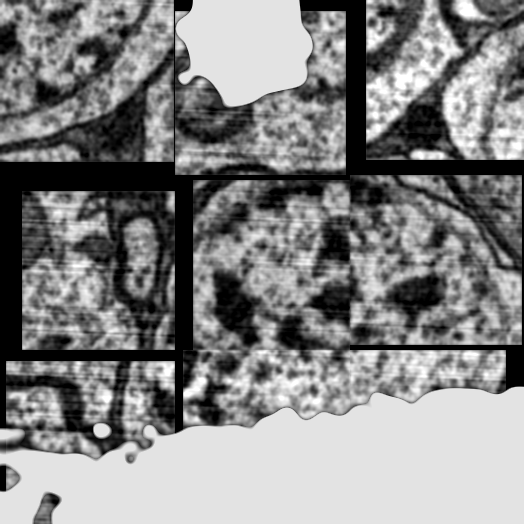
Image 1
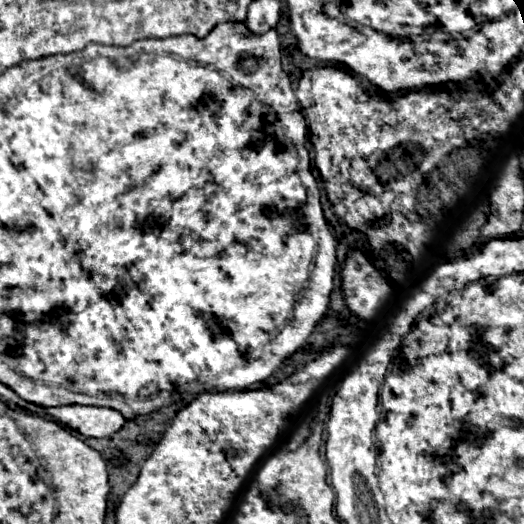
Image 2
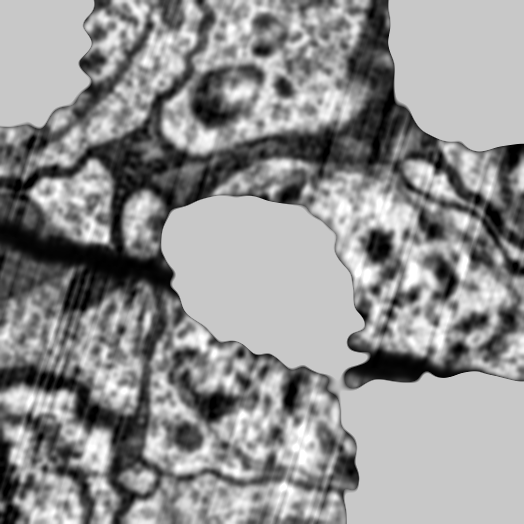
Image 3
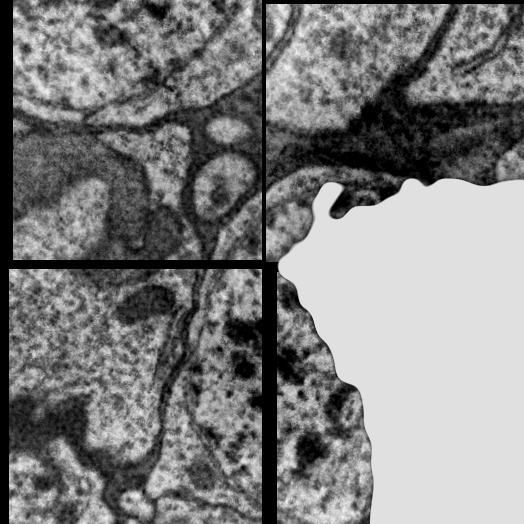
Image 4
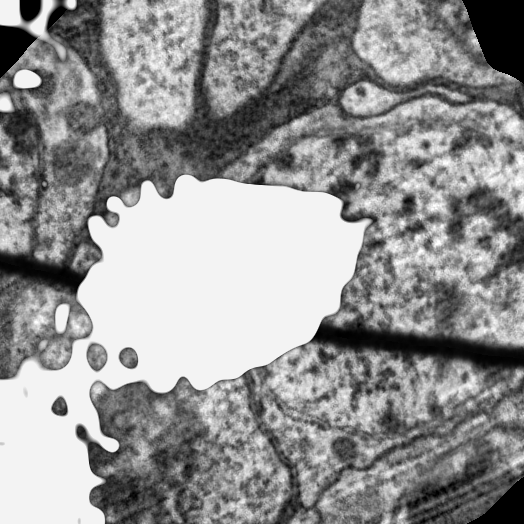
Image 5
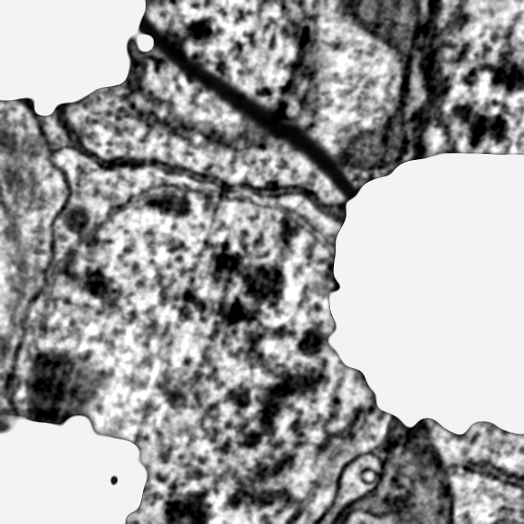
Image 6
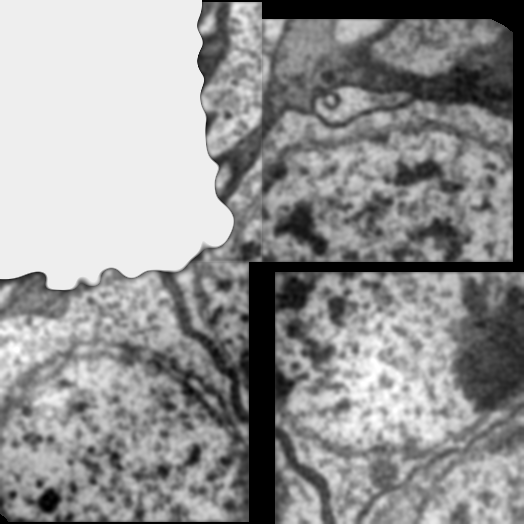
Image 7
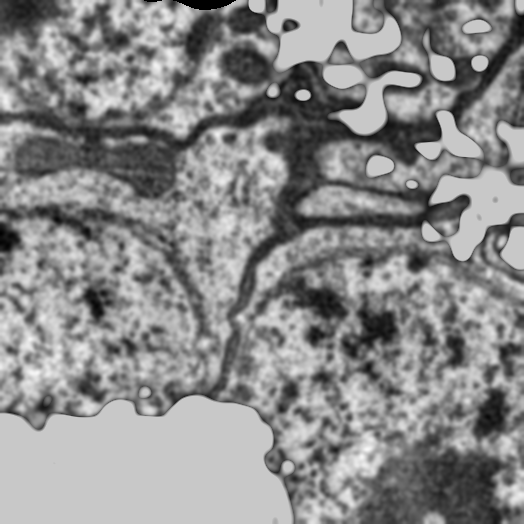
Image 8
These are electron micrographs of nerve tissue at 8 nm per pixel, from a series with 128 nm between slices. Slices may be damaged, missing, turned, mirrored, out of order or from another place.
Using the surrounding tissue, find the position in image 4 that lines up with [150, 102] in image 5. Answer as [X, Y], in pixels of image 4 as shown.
[319, 68]

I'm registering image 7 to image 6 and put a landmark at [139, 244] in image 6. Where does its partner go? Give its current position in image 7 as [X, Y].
[353, 415]

